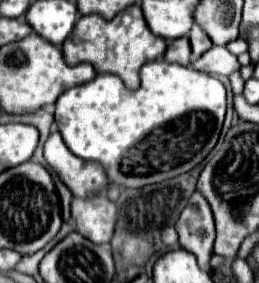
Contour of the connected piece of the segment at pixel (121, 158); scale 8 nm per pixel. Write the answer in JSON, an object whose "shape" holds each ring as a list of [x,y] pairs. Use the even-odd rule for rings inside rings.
{"shape":[[[153,60],[141,68],[141,88],[129,90],[115,74],[97,74],[91,82],[69,88],[55,102],[55,124],[67,148],[83,158],[101,162],[113,184],[143,188],[193,170],[215,148],[225,118],[225,86],[193,66]]]}

